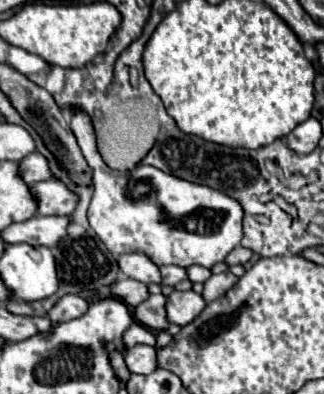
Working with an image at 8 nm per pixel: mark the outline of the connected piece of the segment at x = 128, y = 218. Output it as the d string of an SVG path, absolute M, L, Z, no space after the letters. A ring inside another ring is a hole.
M70 108L68 114L70 130L92 170L94 194L88 208L88 222L114 256L142 252L156 266L174 264L186 268L200 264L212 268L212 264L224 262L226 254L240 244L242 208L234 198L208 186L180 180L154 166L140 164L132 172L116 172L108 168L98 154L90 116L80 108ZM136 186L142 188L138 190L138 198L132 194Z

